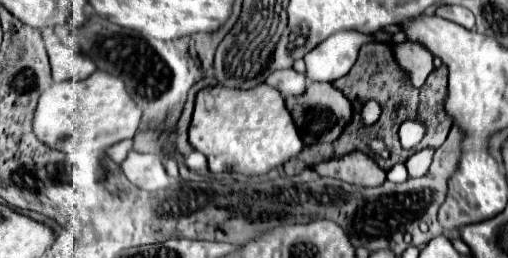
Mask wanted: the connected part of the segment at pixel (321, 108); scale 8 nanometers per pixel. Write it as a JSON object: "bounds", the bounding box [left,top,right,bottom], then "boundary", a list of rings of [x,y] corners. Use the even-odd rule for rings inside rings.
{"bounds":[288,81,352,145],"boundary":[[[318,81],[310,83],[306,87],[306,93],[302,93],[302,97],[290,99],[288,109],[292,113],[292,119],[294,119],[298,133],[306,145],[310,145],[314,141],[322,141],[322,143],[336,141],[352,117],[350,101],[332,83],[318,83]]]}

